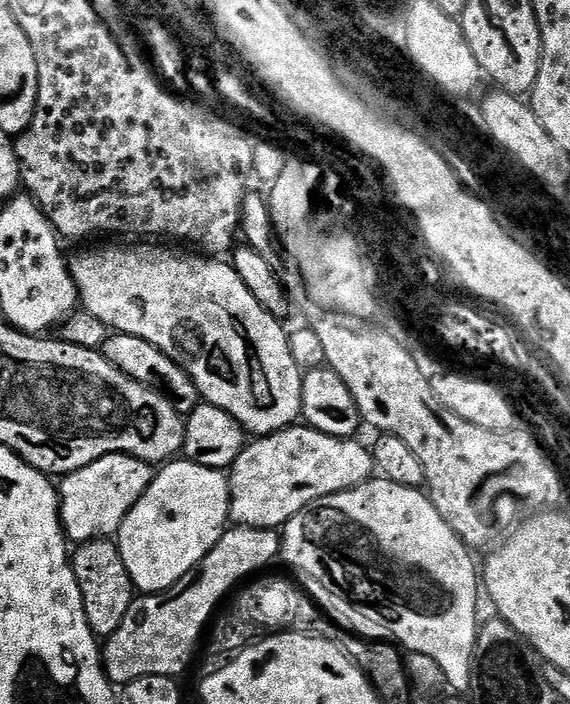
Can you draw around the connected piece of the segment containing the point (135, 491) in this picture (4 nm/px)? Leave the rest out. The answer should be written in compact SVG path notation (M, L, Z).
M116 453L96 459L90 466L71 472L58 486L60 519L69 541L81 544L93 539L113 537L126 514L149 488L155 469L142 459Z

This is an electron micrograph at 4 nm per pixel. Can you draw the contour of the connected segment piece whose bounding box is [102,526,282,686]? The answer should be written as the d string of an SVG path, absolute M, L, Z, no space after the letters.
M229 527L206 558L174 586L165 592L137 595L130 610L126 610L126 618L122 618L122 626L102 644L104 672L113 685L127 686L151 676L180 678L196 652L200 635L205 635L222 601L237 585L255 577L259 568L280 556L281 539L281 533L270 528Z

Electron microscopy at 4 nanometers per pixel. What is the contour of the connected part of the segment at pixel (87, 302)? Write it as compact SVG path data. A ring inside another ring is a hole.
M136 242L133 244L136 244L133 248L92 248L89 252L80 252L76 257L71 257L72 280L76 284L76 294L83 311L98 318L99 322L104 323L113 333L134 334L134 338L146 338L146 342L150 342L150 346L158 346L158 350L162 350L162 354L166 354L166 358L173 360L186 372L198 390L201 401L226 410L226 414L230 414L230 418L239 422L245 433L259 438L280 432L284 428L293 427L302 416L302 382L304 377L298 362L294 362L294 354L290 354L289 333L284 332L285 325L276 320L259 304L258 299L254 298L254 295L246 288L246 282L239 277L233 265L227 259L224 261L224 258L209 258L204 254L191 256L188 252L175 252L172 248L159 248L156 245L159 243L156 242Z

